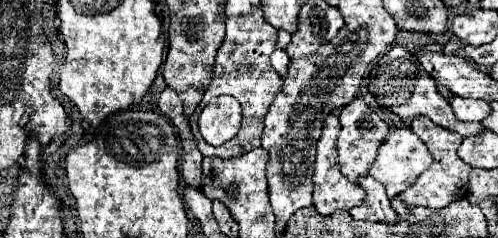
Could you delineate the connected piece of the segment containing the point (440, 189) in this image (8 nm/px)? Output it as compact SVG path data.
M418 116L412 120L412 130L414 134L420 136L420 140L428 146L430 154L434 156L434 162L432 166L420 174L420 178L416 180L416 184L412 184L408 190L404 190L400 196L402 200L408 204L408 206L426 206L426 208L444 208L448 206L450 202L458 200L460 196L464 196L464 188L468 184L468 174L470 174L470 166L466 162L462 162L456 154L460 142L462 142L462 136L452 132L452 130L446 130L438 124L434 124L430 118L426 116Z

